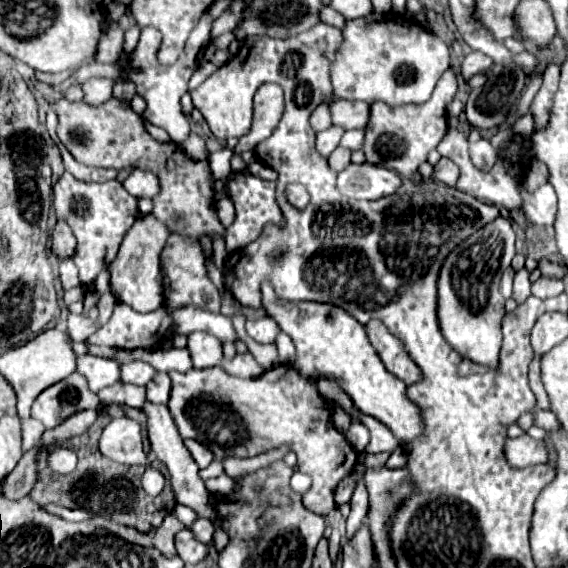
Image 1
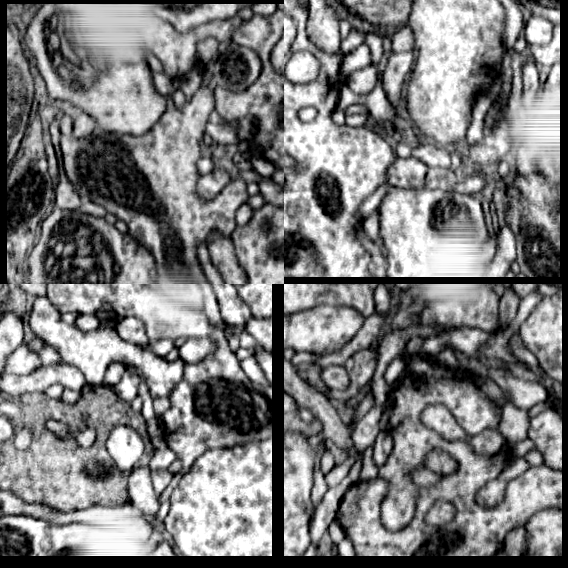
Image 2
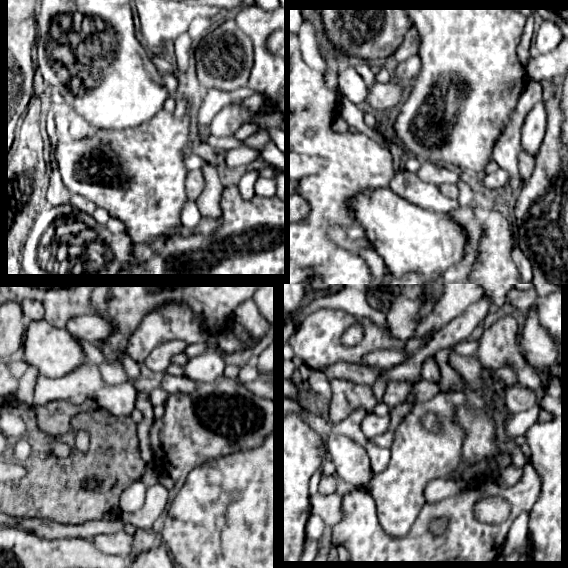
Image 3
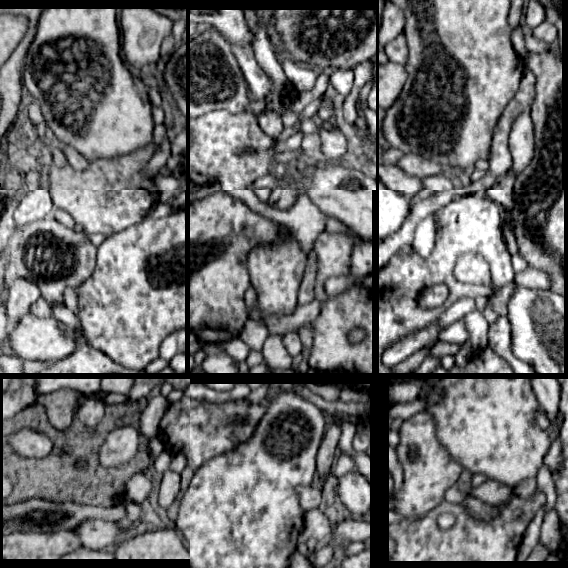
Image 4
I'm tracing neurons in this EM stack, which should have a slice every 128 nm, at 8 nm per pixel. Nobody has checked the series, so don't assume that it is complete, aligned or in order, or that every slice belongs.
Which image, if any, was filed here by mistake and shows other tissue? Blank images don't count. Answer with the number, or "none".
none

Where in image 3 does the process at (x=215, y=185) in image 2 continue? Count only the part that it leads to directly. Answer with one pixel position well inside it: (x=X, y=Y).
(x=195, y=184)

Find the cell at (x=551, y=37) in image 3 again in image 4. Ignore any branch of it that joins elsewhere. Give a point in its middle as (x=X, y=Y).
(x=536, y=14)

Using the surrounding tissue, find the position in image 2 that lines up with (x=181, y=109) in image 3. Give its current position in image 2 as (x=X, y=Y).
(x=179, y=122)

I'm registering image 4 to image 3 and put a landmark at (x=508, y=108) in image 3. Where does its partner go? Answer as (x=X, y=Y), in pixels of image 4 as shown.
(x=496, y=98)

